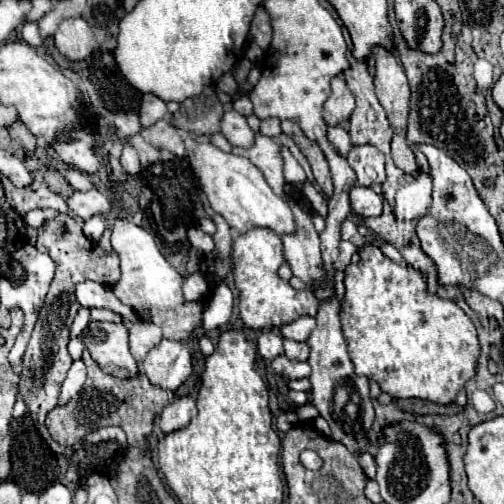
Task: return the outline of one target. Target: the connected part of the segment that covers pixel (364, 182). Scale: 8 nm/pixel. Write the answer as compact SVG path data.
M370 144L364 146L352 146L348 152L348 164L358 176L360 186L372 186L372 184L382 184L386 180L384 172L384 154L376 150Z

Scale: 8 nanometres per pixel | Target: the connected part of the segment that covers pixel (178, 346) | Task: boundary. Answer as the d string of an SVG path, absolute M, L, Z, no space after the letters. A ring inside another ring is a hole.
M162 340L146 354L142 370L154 386L174 392L192 374L192 356L182 342Z

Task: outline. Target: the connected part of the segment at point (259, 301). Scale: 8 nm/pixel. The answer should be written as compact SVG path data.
M256 228L234 238L234 284L240 292L238 306L240 318L248 328L278 328L290 324L300 316L314 316L318 300L310 290L294 290L278 276L278 268L284 262L282 238L268 228Z

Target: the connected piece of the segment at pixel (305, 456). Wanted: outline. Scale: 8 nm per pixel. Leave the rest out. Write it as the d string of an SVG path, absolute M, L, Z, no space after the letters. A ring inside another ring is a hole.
M304 450L300 454L300 460L308 470L320 470L320 456L314 450Z

